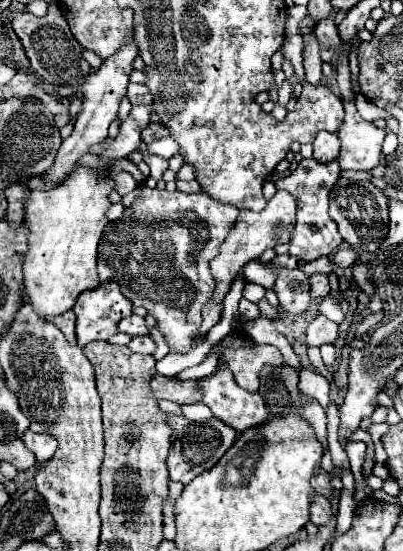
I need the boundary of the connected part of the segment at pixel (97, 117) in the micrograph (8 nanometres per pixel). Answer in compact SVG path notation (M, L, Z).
M126 42L126 44L122 44L122 48L118 48L118 52L114 56L106 58L102 62L102 66L92 76L86 78L86 82L82 84L82 96L84 96L82 98L82 112L76 118L74 132L62 142L52 168L42 174L44 180L60 184L74 170L74 164L78 162L78 158L82 158L88 152L90 146L100 144L108 138L108 126L116 118L120 100L126 96L126 86L130 80L130 72L134 70L132 62L136 56L138 56L138 46L134 42Z

